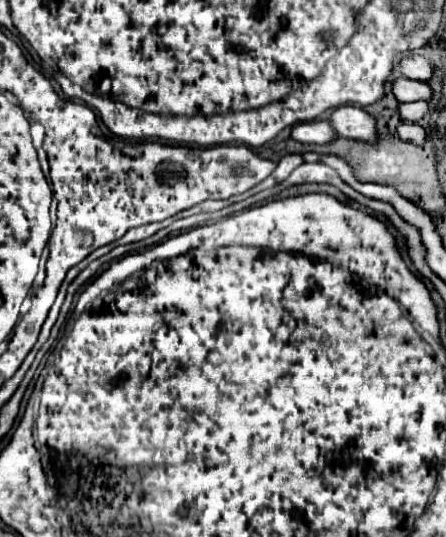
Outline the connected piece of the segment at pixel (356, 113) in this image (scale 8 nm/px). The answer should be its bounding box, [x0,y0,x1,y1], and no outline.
[329,105,379,143]

